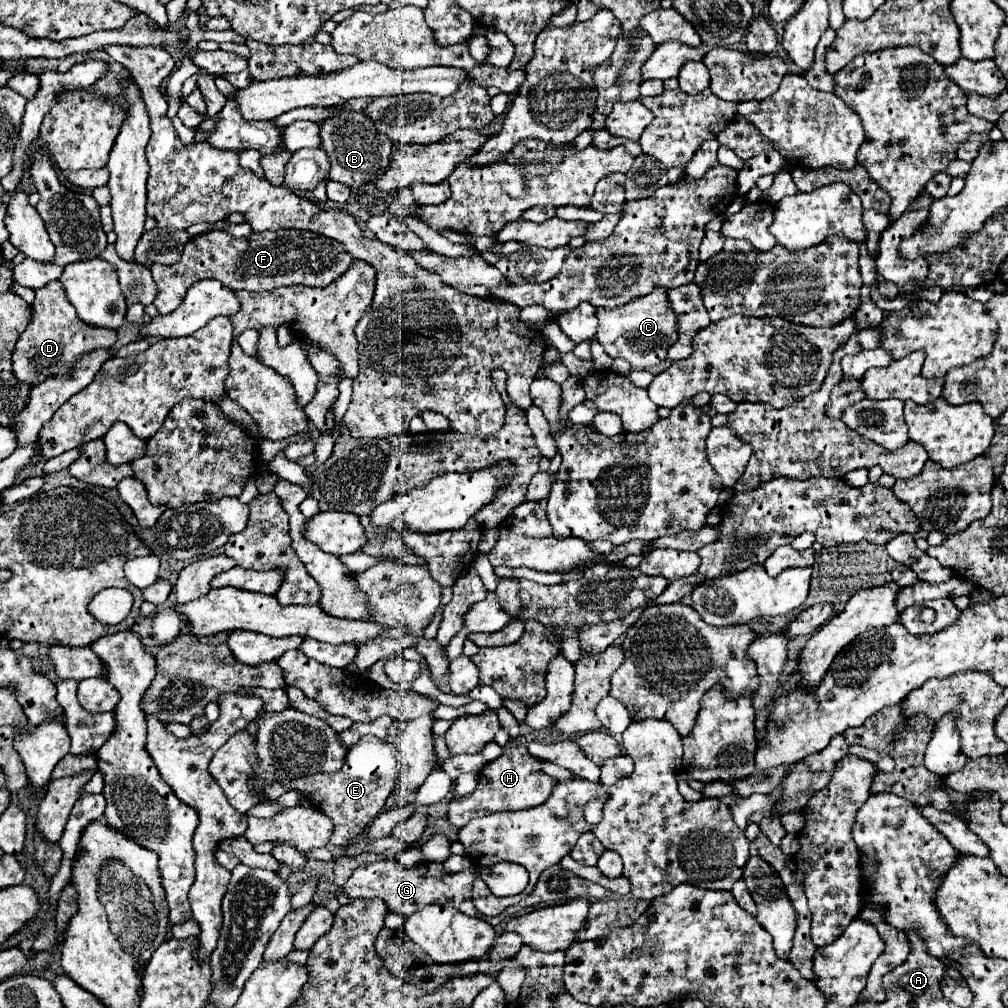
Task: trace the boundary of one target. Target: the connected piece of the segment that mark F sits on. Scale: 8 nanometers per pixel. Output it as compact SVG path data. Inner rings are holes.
M284 229L284 231L266 231L266 233L250 233L244 239L236 239L230 233L210 231L198 237L192 237L186 243L186 249L180 257L180 263L174 265L158 265L150 267L154 283L158 287L158 295L154 299L156 309L166 315L174 311L188 287L202 279L218 279L228 289L246 289L246 291L268 291L284 285L308 285L308 287L326 287L336 277L340 277L352 257L346 253L344 245L338 241L330 241L312 231L302 229Z

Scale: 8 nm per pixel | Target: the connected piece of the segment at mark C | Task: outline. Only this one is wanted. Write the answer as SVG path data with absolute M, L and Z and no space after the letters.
M654 289L646 297L638 297L618 309L596 309L600 321L596 341L614 359L626 359L632 369L648 369L666 359L666 349L676 341L678 329L670 307L666 307L666 289Z

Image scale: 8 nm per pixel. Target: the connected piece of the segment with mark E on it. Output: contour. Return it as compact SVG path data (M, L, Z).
M366 735L352 749L348 749L346 763L336 773L314 773L292 781L266 781L264 791L266 797L278 799L288 789L298 789L306 799L314 801L320 811L324 811L334 823L334 835L330 839L332 845L344 847L354 837L362 835L364 829L376 819L376 815L384 809L386 799L392 795L396 785L396 757L392 749L384 747L384 741Z

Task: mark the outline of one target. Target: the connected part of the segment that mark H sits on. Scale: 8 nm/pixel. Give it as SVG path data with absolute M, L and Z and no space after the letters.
M512 747L512 749L506 749L498 759L484 765L484 769L478 775L478 787L474 789L474 793L462 799L450 801L448 819L452 825L464 827L468 821L486 817L496 811L530 809L530 807L542 805L550 797L552 787L554 787L554 779L542 773L538 759L532 757L526 747Z

